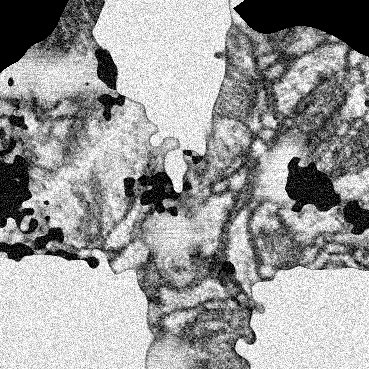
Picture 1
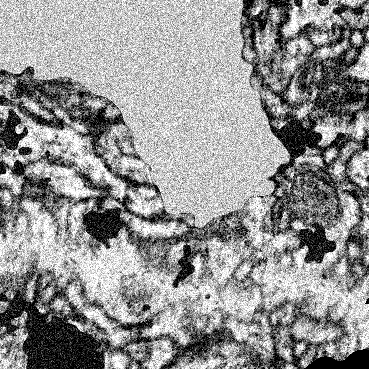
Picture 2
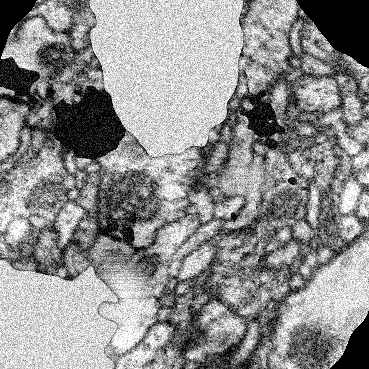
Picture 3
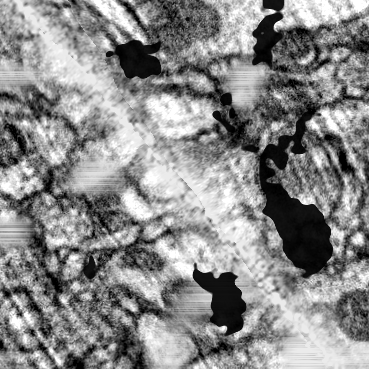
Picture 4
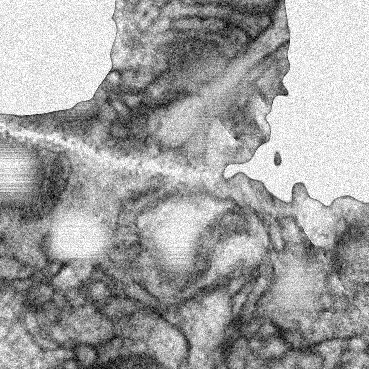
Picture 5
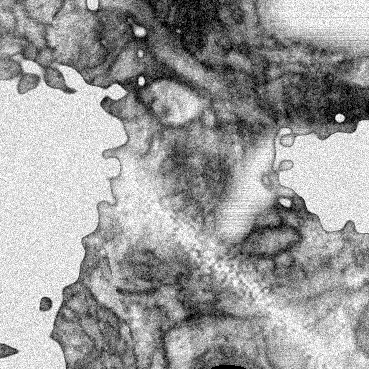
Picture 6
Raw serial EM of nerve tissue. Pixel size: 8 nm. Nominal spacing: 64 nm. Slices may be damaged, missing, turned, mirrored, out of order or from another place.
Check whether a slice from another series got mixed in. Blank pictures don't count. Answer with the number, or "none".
3

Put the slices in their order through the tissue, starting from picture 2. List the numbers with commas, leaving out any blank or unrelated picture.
2, 6, 1, 5, 4

